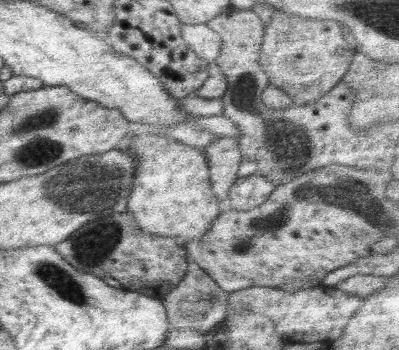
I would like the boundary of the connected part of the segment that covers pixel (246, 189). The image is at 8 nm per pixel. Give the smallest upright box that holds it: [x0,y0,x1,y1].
[227,173,276,211]

